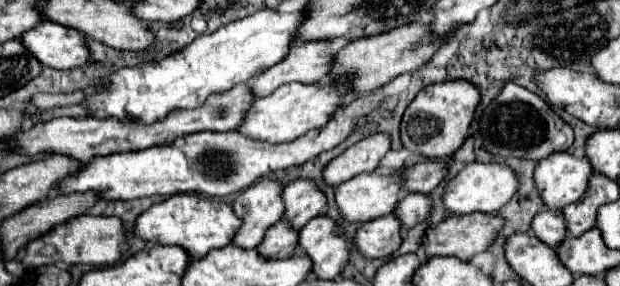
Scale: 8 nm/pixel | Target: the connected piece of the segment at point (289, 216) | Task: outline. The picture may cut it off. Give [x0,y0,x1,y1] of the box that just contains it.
[281,179,327,231]

